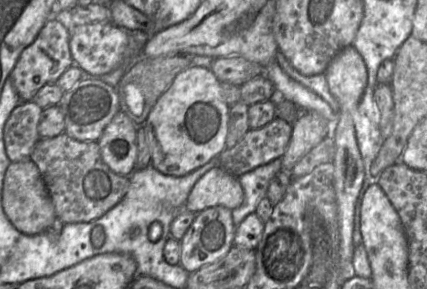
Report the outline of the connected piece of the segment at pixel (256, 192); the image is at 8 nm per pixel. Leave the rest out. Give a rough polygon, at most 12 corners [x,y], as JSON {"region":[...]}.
{"region":[[277,158],[238,177],[244,192],[232,210],[235,228],[255,213],[270,181],[281,171]]}

